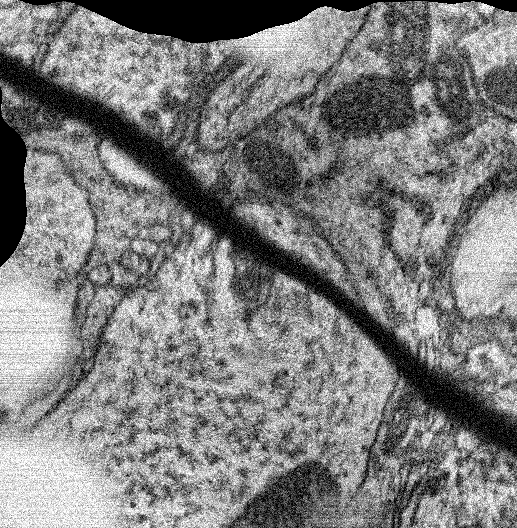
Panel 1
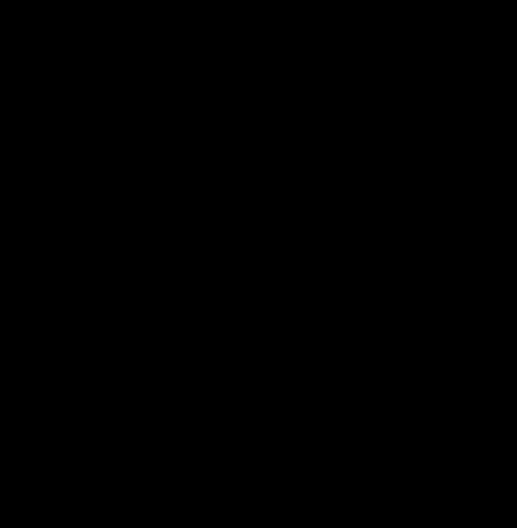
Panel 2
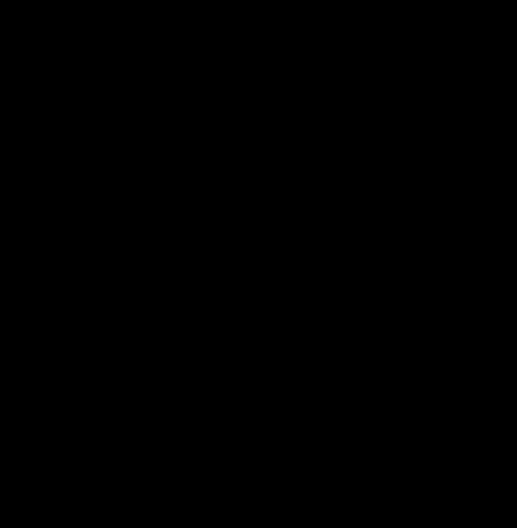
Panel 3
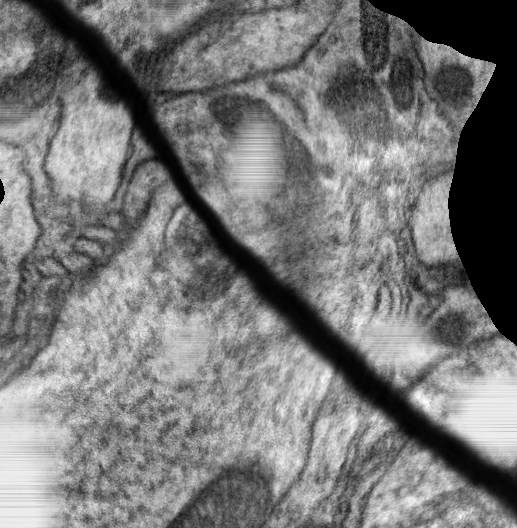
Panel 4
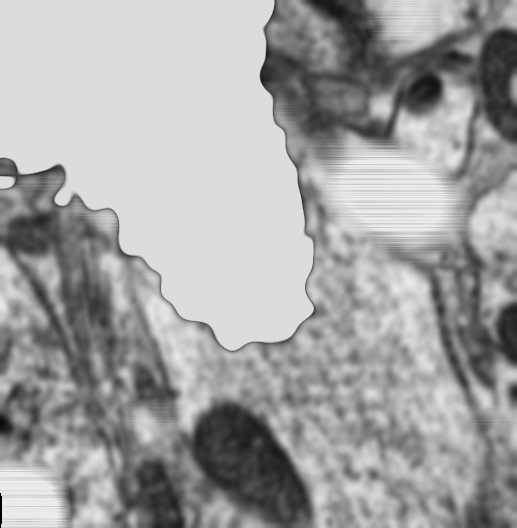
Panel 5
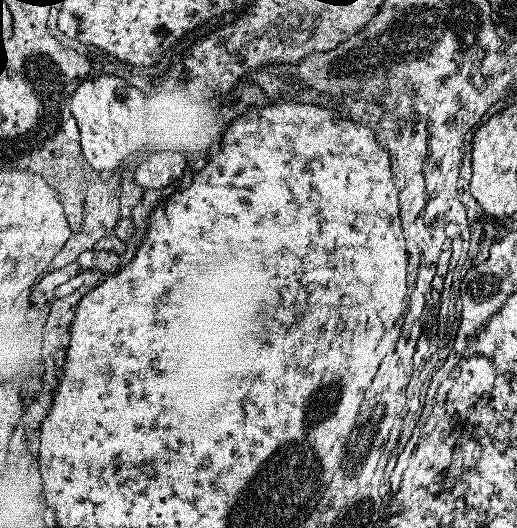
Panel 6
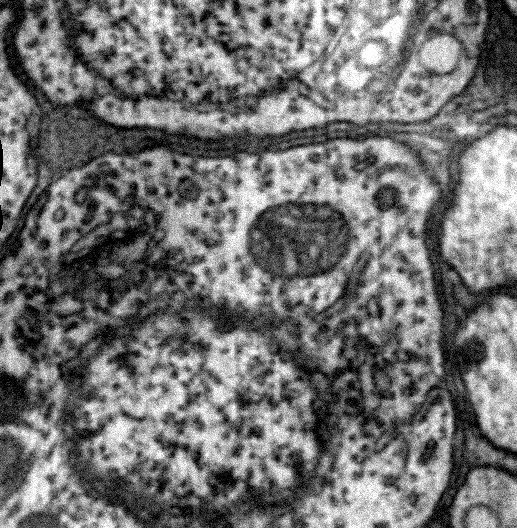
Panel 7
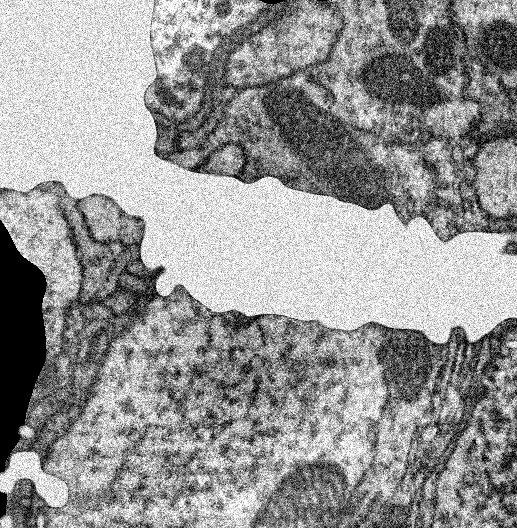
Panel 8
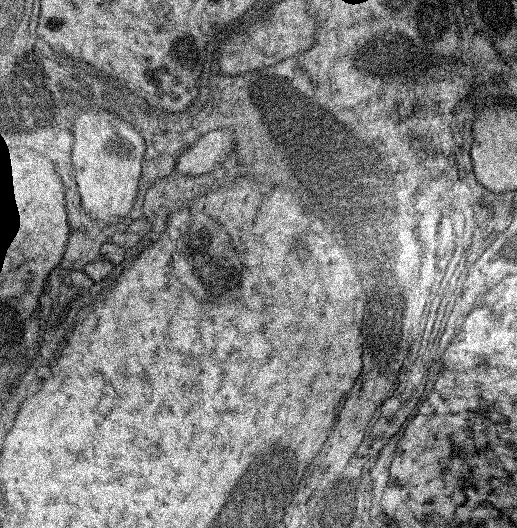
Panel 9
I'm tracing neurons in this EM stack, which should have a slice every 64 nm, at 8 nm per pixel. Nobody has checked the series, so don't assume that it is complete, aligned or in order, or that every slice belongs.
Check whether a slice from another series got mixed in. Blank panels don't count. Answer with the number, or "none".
7

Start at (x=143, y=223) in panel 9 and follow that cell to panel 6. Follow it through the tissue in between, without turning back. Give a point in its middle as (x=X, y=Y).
(x=124, y=228)

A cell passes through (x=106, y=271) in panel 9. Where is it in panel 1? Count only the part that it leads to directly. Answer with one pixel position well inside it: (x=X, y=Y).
(x=119, y=275)

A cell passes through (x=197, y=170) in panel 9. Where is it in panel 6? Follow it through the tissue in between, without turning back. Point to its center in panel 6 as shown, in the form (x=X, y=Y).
(x=166, y=166)

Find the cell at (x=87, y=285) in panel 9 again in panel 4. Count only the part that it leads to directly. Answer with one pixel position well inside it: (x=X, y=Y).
(x=50, y=267)

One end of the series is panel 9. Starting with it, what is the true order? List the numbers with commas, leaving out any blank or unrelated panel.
9, 8, 4, 1, 5, 6

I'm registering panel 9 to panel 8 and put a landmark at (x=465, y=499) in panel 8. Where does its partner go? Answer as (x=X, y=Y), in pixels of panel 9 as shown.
(x=425, y=461)

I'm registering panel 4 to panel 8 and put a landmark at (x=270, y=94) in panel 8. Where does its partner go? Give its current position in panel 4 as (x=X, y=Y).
(x=217, y=99)

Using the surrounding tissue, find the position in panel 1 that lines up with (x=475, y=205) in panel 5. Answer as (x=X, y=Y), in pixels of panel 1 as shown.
(x=84, y=199)

